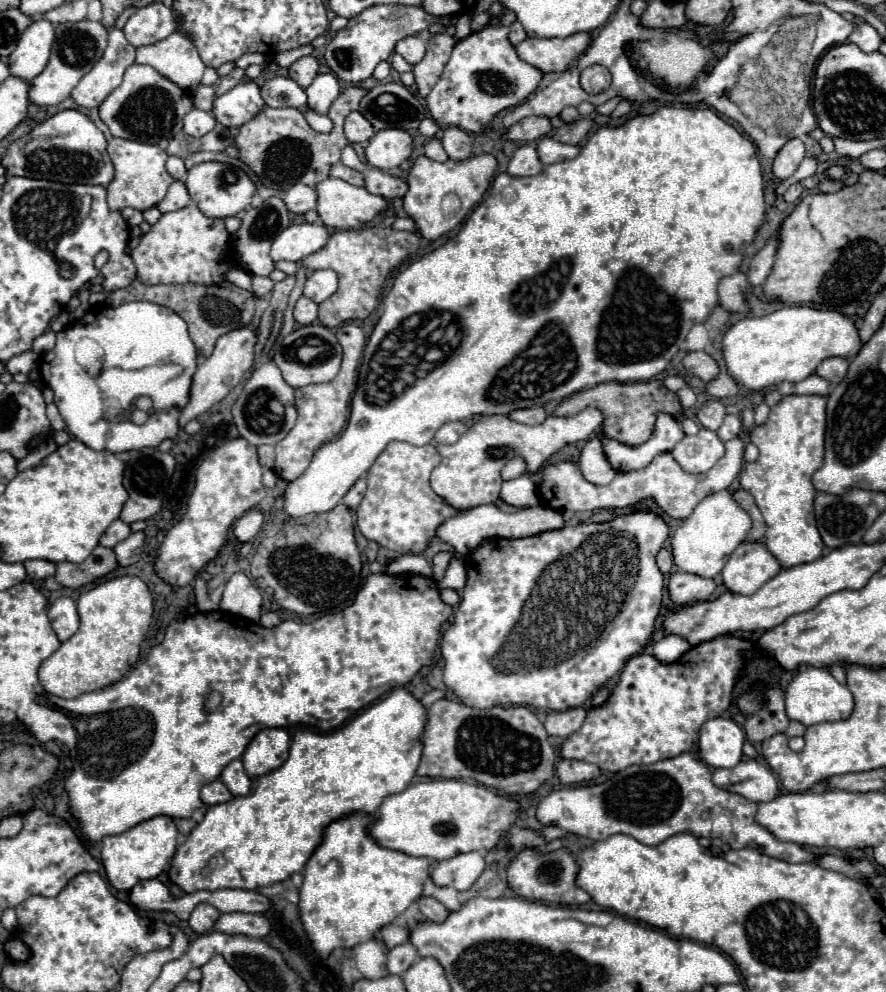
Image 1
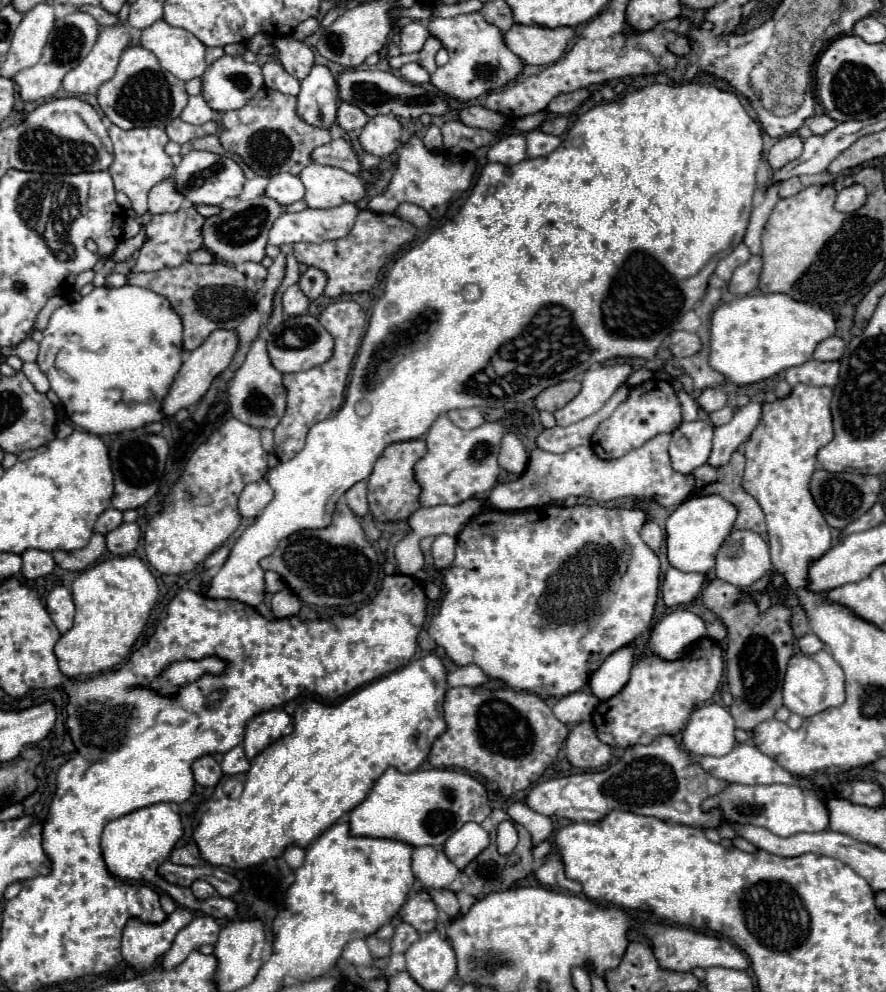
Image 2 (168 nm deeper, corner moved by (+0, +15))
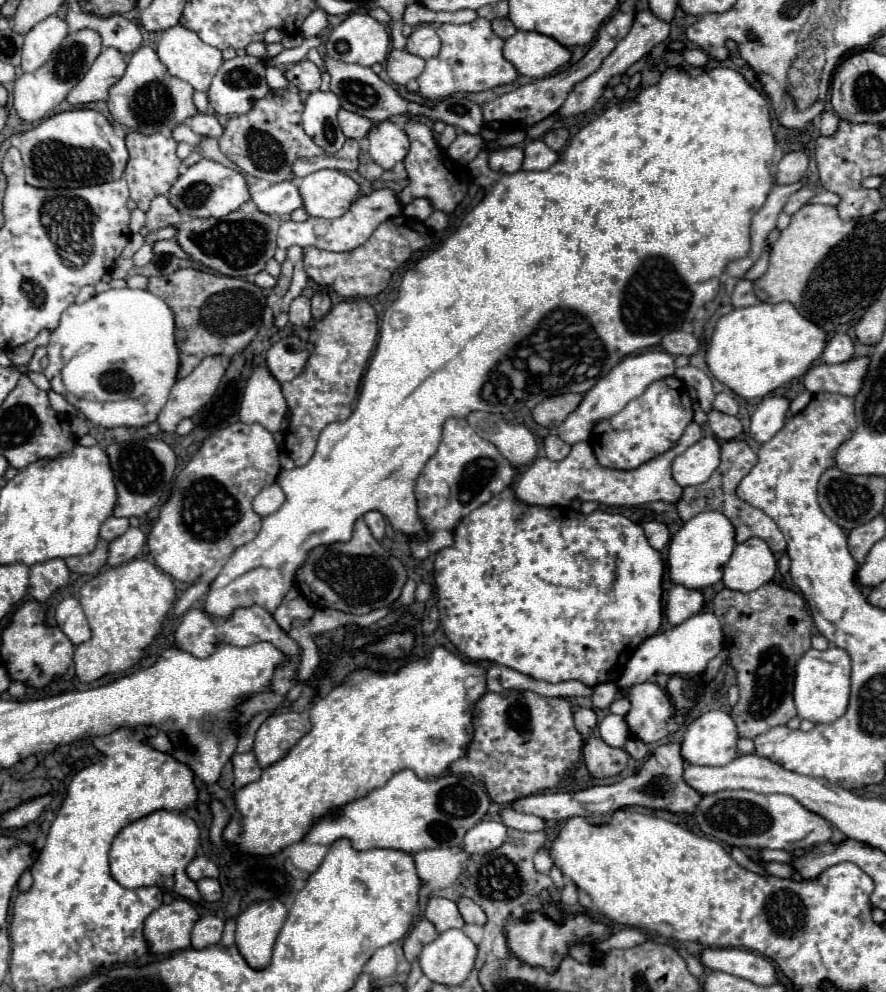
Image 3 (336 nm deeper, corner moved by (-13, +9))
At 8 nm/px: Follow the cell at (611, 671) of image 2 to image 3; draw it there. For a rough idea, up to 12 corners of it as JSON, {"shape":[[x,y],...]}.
{"shape":[[697,613],[641,643],[619,691],[655,673],[701,675],[723,647],[721,623]]}

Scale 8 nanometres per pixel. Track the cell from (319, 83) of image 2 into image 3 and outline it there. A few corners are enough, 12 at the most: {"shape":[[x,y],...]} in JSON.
{"shape":[[333,91],[309,93],[303,129],[329,155],[347,141]]}

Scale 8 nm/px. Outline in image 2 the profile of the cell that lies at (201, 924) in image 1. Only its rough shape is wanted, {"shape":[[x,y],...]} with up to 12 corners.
{"shape":[[196,879],[190,889],[196,899],[208,899],[216,893],[208,881]]}

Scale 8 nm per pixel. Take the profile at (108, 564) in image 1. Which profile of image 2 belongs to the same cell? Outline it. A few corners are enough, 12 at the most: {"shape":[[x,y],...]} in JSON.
{"shape":[[94,533],[78,551],[54,551],[66,571],[82,571],[106,551],[104,535]]}

